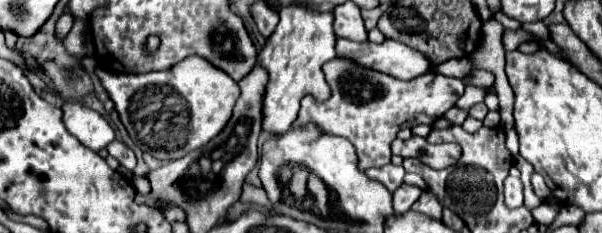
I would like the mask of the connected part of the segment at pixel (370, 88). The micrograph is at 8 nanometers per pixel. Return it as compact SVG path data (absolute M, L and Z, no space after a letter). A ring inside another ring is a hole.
M334 58L326 64L326 82L332 90L332 96L322 104L310 100L310 96L304 98L294 126L304 128L306 124L316 124L330 136L348 138L358 152L362 170L370 166L386 166L390 164L390 142L404 124L432 124L454 106L466 86L490 88L494 81L495 76L484 69L474 70L464 78L422 74L414 80L398 80L394 76L362 68L352 60Z

